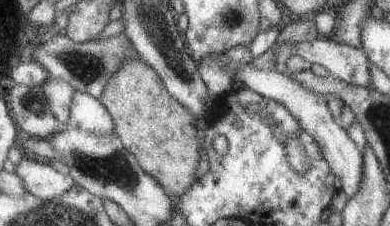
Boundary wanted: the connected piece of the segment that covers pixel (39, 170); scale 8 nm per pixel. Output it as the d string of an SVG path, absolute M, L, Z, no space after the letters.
M22 159L16 169L16 175L23 180L26 191L42 201L55 200L76 185L69 175L59 173L49 163Z

